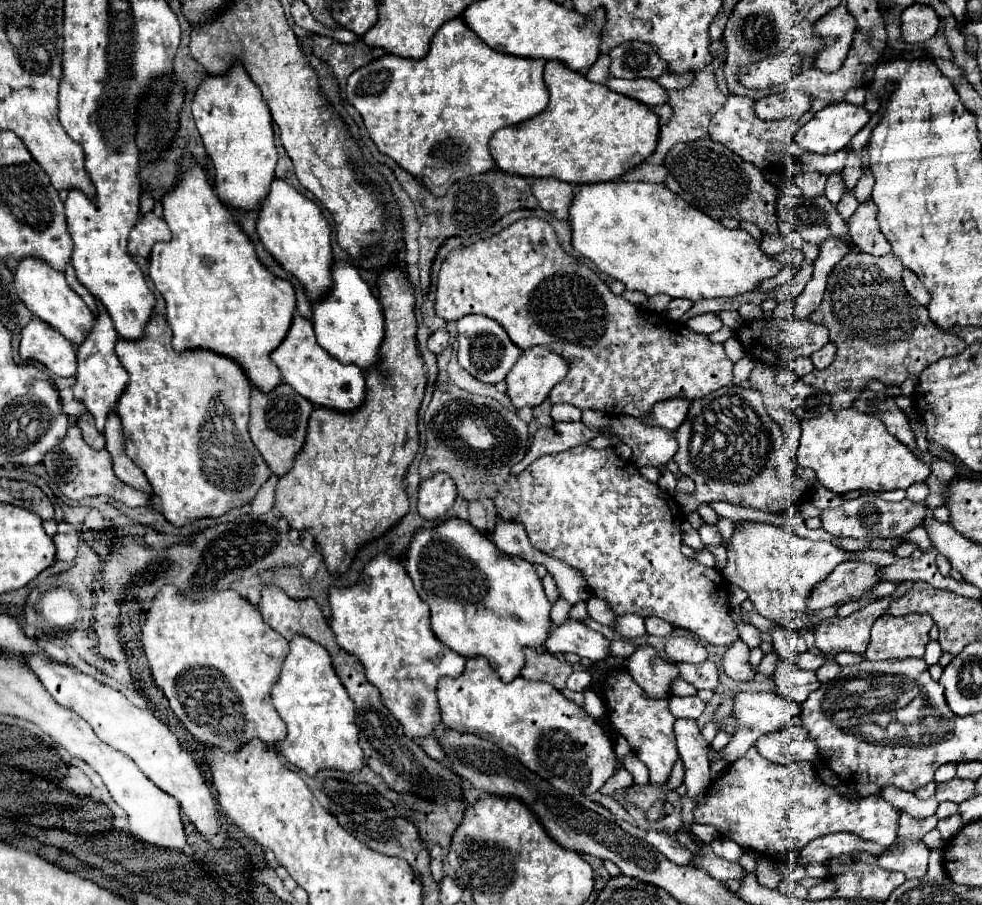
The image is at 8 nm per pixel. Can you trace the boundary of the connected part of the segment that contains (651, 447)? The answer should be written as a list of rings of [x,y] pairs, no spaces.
[[[613,417],[611,427],[613,433],[619,435],[621,441],[633,449],[639,467],[665,467],[677,451],[677,439],[673,433],[665,429],[651,429],[635,417]]]

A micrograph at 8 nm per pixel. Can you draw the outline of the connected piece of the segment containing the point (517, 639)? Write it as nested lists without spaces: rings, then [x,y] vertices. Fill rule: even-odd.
[[[447,519],[445,523],[437,525],[435,529],[419,529],[413,539],[411,539],[411,545],[405,553],[405,569],[415,585],[415,591],[419,593],[419,597],[431,607],[431,627],[433,627],[433,633],[437,635],[439,641],[443,641],[447,647],[451,647],[453,651],[457,651],[459,655],[463,657],[471,657],[471,655],[481,655],[485,659],[489,659],[491,667],[497,671],[497,675],[503,679],[503,681],[511,681],[515,677],[519,677],[519,671],[523,667],[523,647],[533,647],[533,649],[541,649],[545,645],[545,639],[549,635],[549,629],[551,629],[551,621],[549,621],[549,611],[551,611],[551,603],[543,591],[543,585],[541,585],[541,577],[535,573],[533,565],[529,561],[525,561],[523,557],[519,555],[507,555],[503,551],[499,551],[495,547],[495,543],[491,539],[487,539],[487,535],[483,535],[481,531],[477,531],[469,521],[463,521],[463,519]]]

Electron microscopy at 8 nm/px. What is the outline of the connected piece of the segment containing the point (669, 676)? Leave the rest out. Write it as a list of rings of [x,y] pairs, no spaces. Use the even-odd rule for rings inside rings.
[[[639,645],[633,651],[629,657],[629,673],[651,697],[669,697],[669,685],[675,677],[679,677],[679,669],[671,661],[661,659],[657,649],[651,645]]]

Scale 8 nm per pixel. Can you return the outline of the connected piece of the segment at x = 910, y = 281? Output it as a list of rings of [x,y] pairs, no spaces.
[[[903,271],[903,285],[905,285],[905,289],[909,291],[909,295],[917,301],[917,303],[921,303],[921,305],[929,305],[929,301],[931,301],[931,295],[929,295],[929,291],[923,287],[923,283],[919,281],[919,277],[913,273],[913,271]]]

